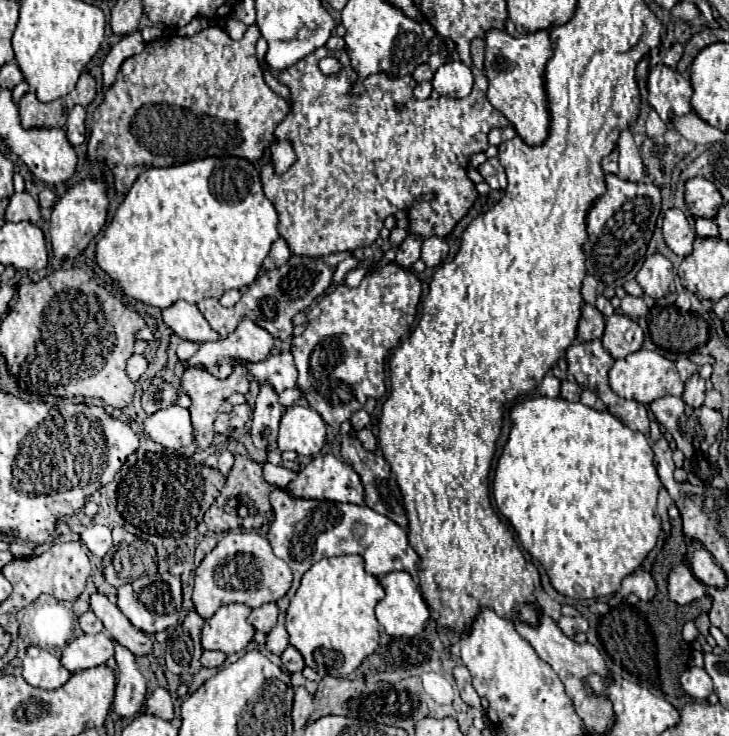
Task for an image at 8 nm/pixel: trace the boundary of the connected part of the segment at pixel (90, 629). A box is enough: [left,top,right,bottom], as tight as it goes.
[79,609,103,633]

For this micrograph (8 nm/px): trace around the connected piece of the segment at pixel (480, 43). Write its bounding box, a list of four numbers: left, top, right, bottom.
[471,39,485,69]

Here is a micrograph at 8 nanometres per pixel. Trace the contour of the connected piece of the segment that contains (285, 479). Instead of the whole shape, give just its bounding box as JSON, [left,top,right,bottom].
[263,462,297,488]

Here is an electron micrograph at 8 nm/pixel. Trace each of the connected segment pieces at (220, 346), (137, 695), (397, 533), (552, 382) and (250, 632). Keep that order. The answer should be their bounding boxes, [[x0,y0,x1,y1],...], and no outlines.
[[189,317,273,367],[115,643,145,719],[267,489,419,655],[537,371,561,397],[201,603,255,655]]

